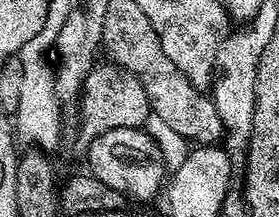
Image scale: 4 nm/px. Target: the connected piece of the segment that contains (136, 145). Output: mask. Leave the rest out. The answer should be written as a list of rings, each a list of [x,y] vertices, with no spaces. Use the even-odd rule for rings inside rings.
[[[143,128],[117,129],[101,134],[86,149],[85,155],[91,163],[90,175],[95,176],[105,186],[113,186],[113,190],[121,190],[121,194],[134,200],[151,200],[165,184],[165,169],[161,162],[161,150],[149,138]]]

